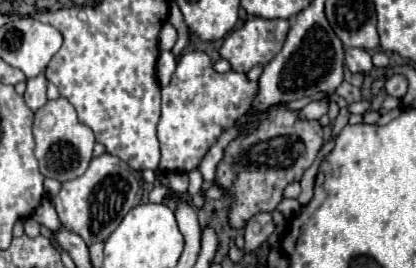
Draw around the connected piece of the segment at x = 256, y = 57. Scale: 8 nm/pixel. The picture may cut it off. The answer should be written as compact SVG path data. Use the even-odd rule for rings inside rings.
M251 18L243 24L243 28L237 28L225 36L225 42L219 48L221 58L229 60L233 72L249 72L257 64L269 64L275 54L283 48L283 42L287 38L291 24L289 20L265 20L265 18Z

